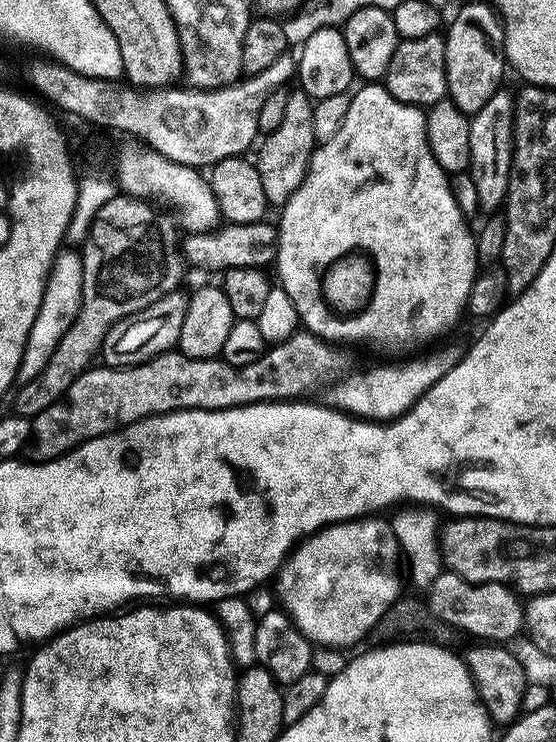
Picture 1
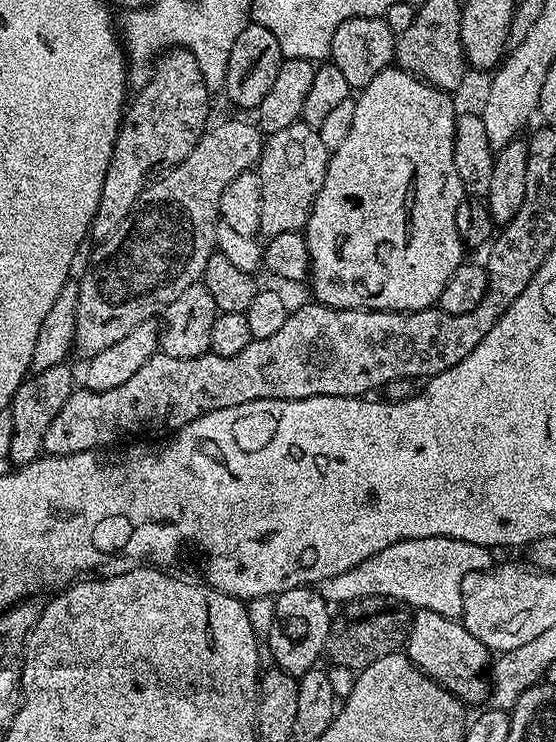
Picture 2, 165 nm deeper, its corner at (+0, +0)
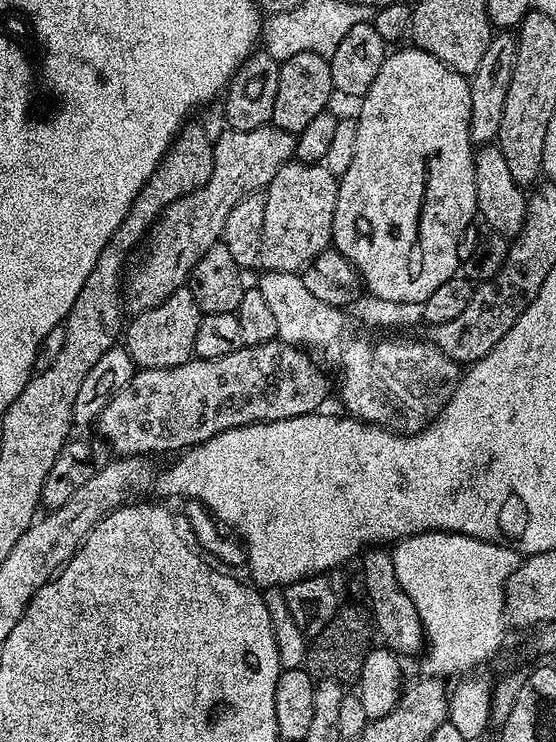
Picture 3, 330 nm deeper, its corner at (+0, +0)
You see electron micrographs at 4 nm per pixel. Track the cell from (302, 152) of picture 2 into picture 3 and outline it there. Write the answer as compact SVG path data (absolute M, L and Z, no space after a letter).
M295 158L269 182L264 196L260 264L270 272L299 273L332 244L338 178L323 162L308 164Z

